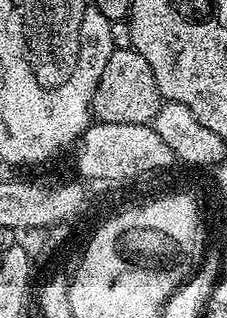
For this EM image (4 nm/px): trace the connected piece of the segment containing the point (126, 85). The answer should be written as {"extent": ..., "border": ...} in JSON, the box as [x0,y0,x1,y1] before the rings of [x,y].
{"extent":[92,46,162,124],"border":[[[131,46],[113,47],[106,67],[102,69],[102,78],[98,78],[98,86],[92,99],[92,115],[99,123],[122,122],[123,124],[151,124],[158,114],[162,97],[158,90],[158,82],[154,82],[154,70],[150,70],[150,62],[142,58]]]}

